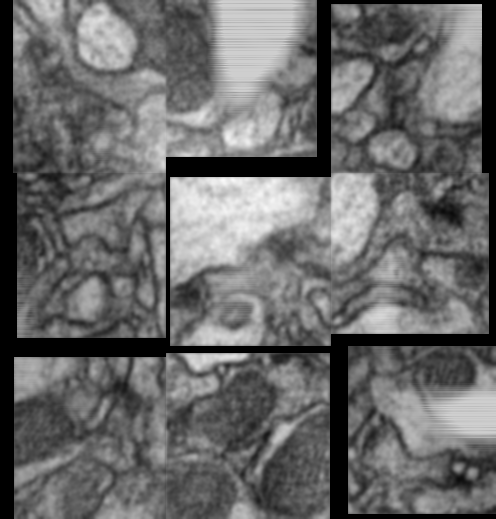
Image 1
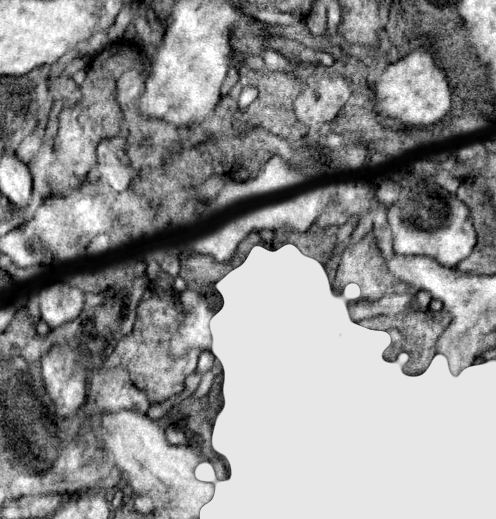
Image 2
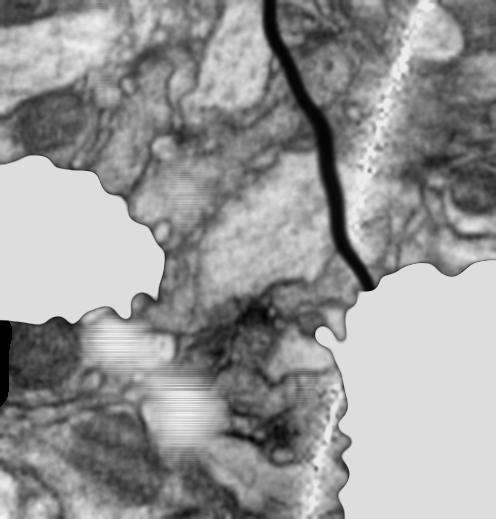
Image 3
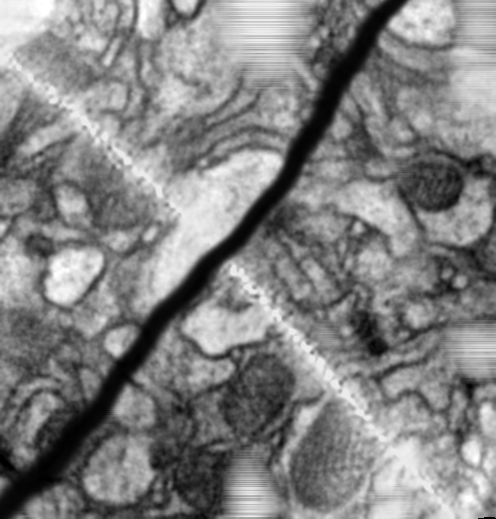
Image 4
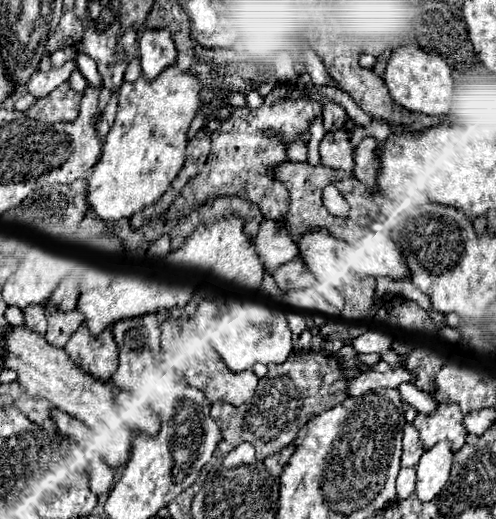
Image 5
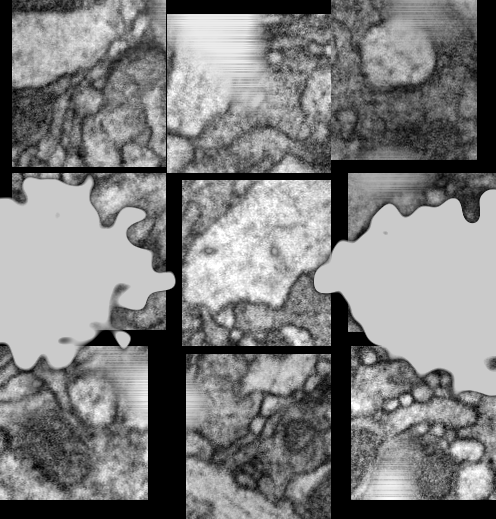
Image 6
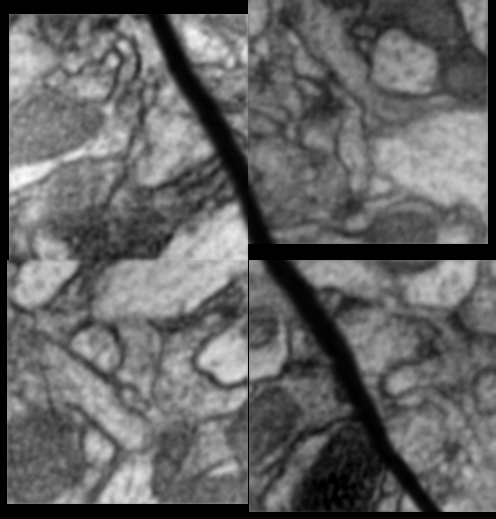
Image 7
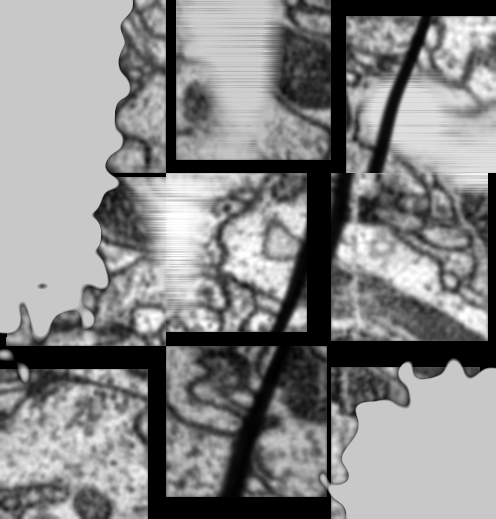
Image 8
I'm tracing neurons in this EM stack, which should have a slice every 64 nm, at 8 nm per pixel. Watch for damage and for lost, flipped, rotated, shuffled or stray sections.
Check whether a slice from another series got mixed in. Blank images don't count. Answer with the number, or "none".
8

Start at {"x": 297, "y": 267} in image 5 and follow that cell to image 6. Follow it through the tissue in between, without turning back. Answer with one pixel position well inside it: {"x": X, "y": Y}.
{"x": 405, "y": 205}

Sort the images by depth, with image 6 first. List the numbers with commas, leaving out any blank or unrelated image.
6, 2, 3, 1, 4, 7, 5

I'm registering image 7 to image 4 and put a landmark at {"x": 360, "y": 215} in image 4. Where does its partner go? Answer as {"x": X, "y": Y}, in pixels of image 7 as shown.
{"x": 338, "y": 285}

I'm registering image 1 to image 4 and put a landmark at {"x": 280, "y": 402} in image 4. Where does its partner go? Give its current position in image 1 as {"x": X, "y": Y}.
{"x": 259, "y": 417}

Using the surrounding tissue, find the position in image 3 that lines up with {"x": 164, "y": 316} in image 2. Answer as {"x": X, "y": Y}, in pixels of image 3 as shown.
{"x": 260, "y": 344}

